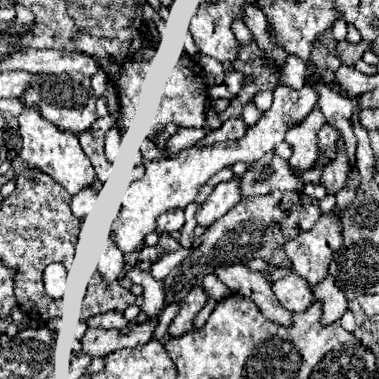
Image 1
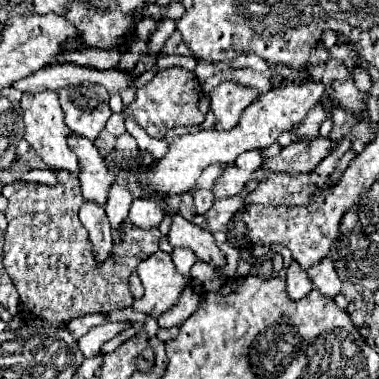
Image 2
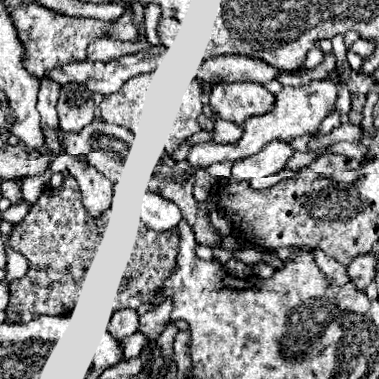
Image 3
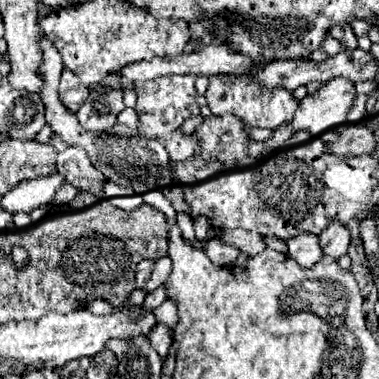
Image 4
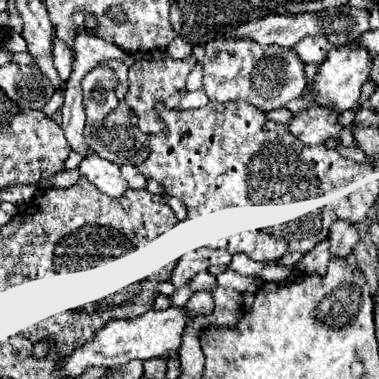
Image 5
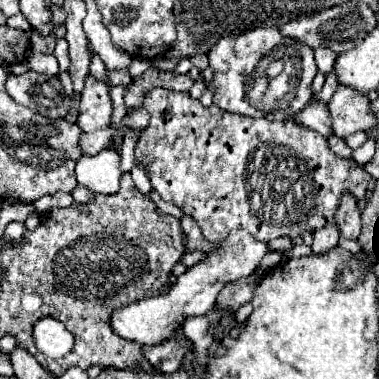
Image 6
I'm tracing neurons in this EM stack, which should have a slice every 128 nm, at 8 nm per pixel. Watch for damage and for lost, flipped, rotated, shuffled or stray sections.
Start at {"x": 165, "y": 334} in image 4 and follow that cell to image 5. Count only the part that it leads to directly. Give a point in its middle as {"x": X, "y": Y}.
{"x": 155, "y": 370}

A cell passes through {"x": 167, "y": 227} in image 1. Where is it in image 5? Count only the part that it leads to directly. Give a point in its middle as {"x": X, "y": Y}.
{"x": 105, "y": 175}

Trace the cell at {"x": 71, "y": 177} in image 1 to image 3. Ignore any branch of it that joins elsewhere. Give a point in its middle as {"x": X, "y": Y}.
{"x": 5, "y": 53}

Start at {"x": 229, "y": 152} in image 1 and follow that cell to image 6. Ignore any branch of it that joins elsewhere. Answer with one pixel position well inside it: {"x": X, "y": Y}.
{"x": 364, "y": 68}

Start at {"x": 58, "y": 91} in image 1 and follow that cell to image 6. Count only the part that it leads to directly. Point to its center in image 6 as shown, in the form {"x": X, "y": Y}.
{"x": 96, "y": 110}

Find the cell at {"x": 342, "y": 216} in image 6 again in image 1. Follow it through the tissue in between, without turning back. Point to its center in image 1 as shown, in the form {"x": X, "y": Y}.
{"x": 335, "y": 305}

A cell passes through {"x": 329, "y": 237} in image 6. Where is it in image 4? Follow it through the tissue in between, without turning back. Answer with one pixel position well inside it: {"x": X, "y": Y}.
{"x": 306, "y": 250}

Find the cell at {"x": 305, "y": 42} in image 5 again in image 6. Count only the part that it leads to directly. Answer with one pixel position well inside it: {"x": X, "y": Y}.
{"x": 325, "y": 60}

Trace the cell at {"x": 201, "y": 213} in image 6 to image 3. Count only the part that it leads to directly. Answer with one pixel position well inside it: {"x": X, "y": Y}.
{"x": 306, "y": 213}

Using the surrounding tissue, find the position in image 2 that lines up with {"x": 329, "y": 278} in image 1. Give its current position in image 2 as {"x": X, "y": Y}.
{"x": 318, "y": 275}

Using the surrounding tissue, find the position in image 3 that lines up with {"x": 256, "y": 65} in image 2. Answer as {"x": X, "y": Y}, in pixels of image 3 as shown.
{"x": 255, "y": 68}

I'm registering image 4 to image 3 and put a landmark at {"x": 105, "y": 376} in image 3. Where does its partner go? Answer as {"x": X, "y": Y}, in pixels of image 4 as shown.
{"x": 77, "y": 364}

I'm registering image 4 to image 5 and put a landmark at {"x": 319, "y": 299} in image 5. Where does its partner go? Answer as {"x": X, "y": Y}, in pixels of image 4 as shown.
{"x": 313, "y": 278}

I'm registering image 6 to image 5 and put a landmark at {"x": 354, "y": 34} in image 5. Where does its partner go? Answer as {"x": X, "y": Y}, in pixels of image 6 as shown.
{"x": 356, "y": 41}

